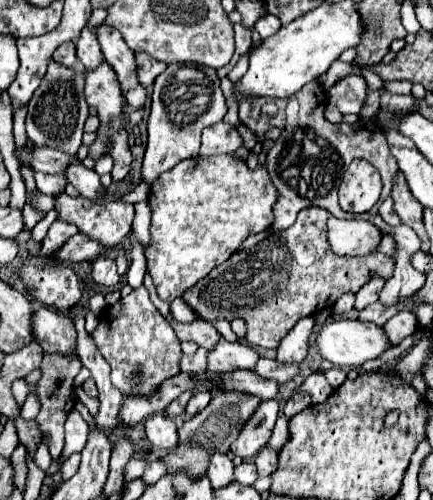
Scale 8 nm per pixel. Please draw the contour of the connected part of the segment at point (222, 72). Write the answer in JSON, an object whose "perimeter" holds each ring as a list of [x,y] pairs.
{"perimeter":[[[235,24],[235,54],[233,54],[233,58],[231,58],[231,62],[229,62],[227,66],[223,66],[223,68],[217,70],[219,78],[227,76],[229,70],[237,64],[237,60],[239,60],[249,48],[251,48],[251,30],[245,28],[243,24]]]}

